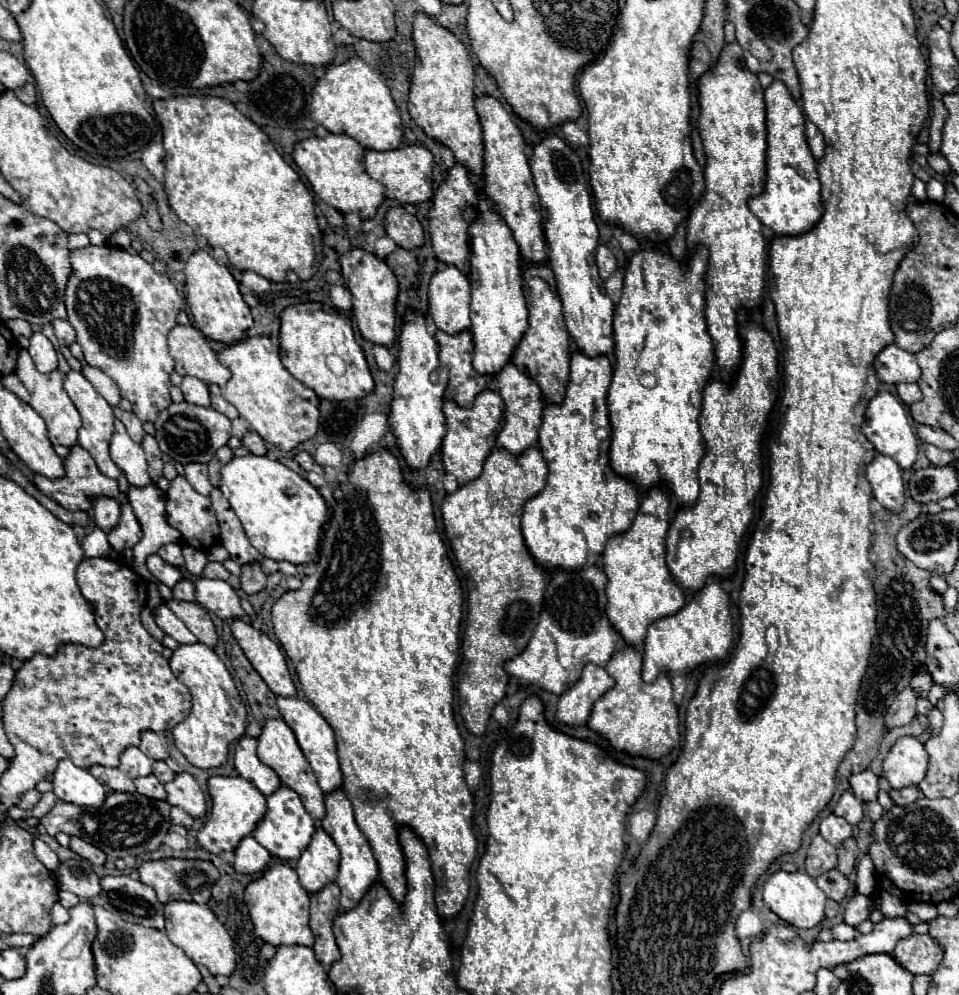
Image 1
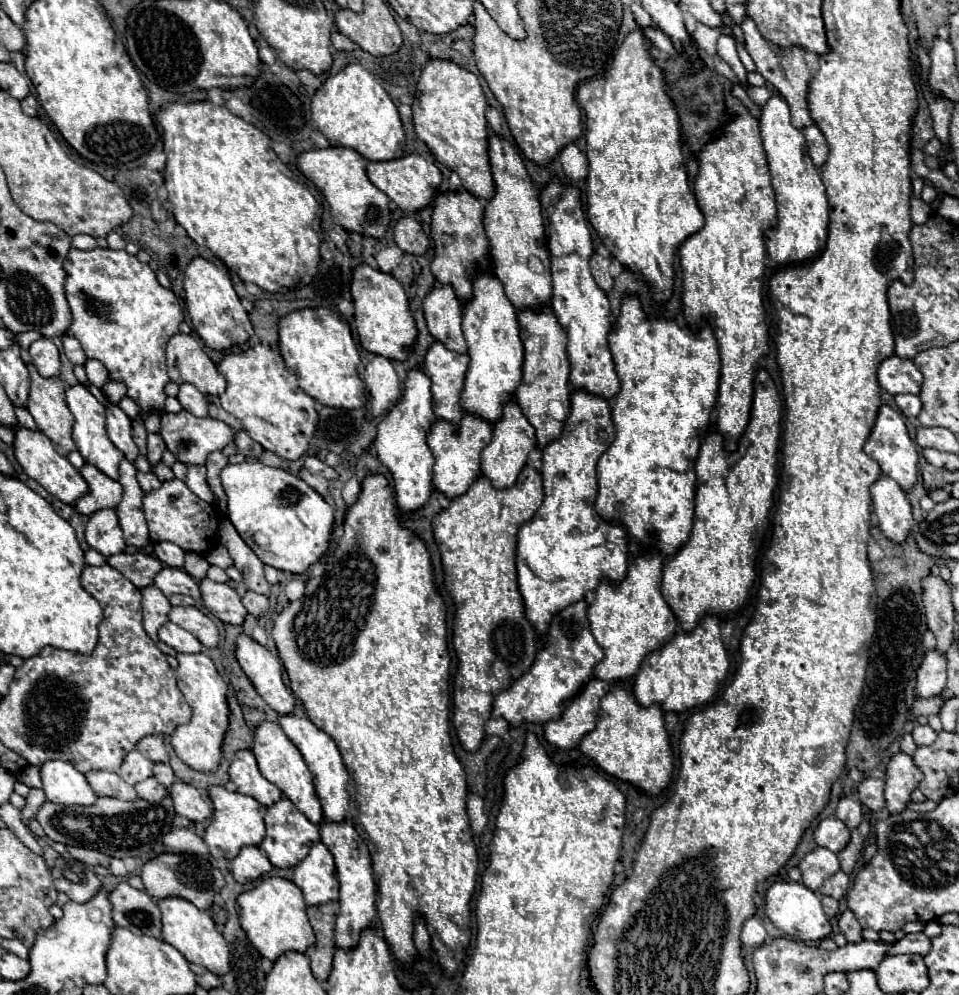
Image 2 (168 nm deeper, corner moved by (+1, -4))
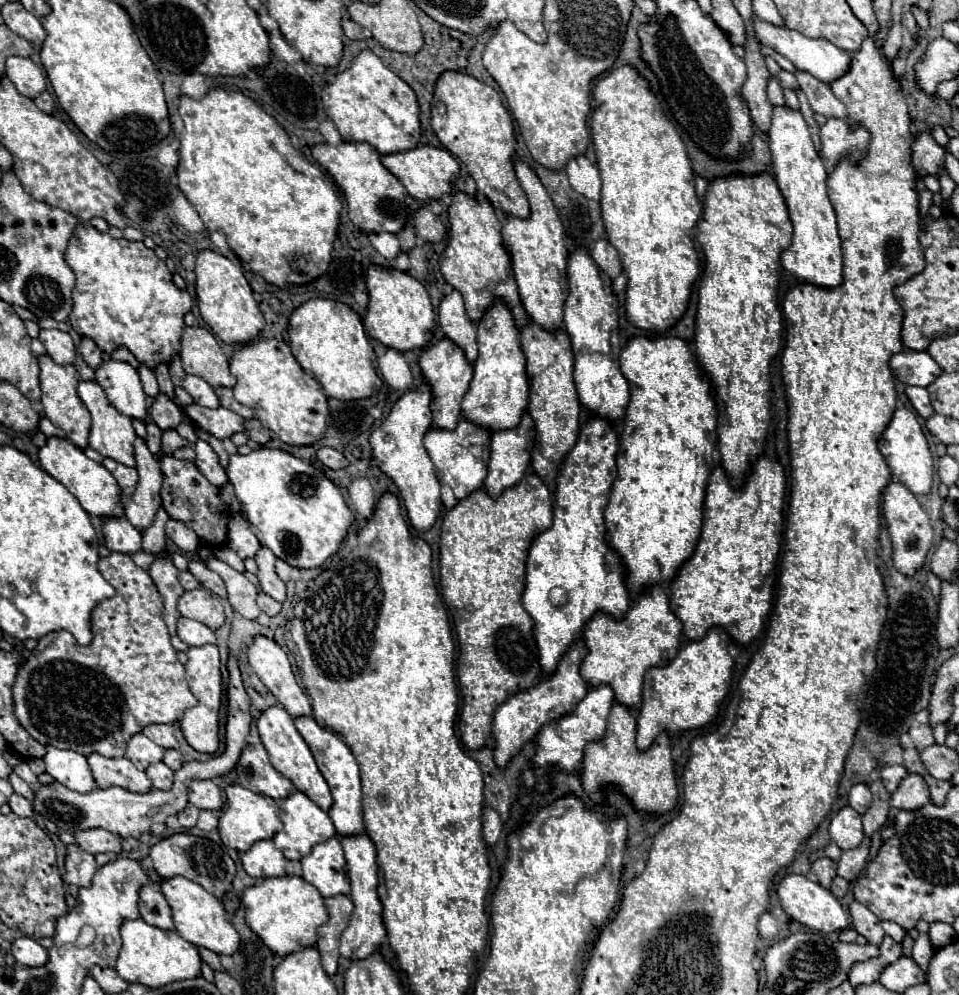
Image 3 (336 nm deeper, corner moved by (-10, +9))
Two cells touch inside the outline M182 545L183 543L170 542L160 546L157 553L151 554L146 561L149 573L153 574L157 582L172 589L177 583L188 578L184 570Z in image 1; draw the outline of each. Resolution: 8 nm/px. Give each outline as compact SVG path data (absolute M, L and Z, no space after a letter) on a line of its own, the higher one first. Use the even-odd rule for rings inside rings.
M170 542L165 546L160 546L157 555L171 566L184 570L184 556L182 554L183 543Z
M157 553L151 554L151 557L148 557L146 562L149 573L153 574L157 582L161 582L161 584L165 584L169 588L173 589L177 583L188 578L185 570L167 564Z

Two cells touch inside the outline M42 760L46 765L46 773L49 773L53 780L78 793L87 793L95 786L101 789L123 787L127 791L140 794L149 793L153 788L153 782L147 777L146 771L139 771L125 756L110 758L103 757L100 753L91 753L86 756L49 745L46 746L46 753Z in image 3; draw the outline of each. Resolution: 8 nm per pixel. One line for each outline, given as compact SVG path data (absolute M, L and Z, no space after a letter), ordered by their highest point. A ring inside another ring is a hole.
M49 745L46 746L46 753L42 760L46 765L46 773L68 789L87 793L95 788L95 779L91 774L86 755Z
M100 753L86 756L96 787L123 787L133 793L149 793L153 782L147 777L146 771L139 771L133 762L123 757L103 757Z

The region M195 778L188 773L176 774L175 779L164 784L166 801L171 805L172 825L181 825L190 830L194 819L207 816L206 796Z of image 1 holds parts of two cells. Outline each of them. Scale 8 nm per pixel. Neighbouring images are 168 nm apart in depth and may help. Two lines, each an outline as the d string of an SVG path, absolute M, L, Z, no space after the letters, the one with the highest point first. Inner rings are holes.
M188 773L176 774L175 779L164 784L167 791L166 801L171 807L179 807L193 819L207 816L206 796L195 778Z
M172 807L170 812L170 820L172 825L181 825L185 829L191 829L191 826L194 824L194 819L191 815L187 814L185 810L182 810L182 808L179 807Z

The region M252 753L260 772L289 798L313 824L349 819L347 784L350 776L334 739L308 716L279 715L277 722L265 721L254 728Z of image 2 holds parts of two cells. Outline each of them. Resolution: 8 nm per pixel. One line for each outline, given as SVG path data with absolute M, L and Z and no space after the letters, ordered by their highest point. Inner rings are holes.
M282 714L278 717L280 727L290 740L300 750L300 754L304 757L304 761L310 772L312 772L313 783L316 794L319 796L321 802L324 820L338 822L344 819L349 819L349 796L347 791L347 784L350 776L340 755L338 745L334 739L328 736L324 730L321 730L308 716L298 716L298 714Z
M265 721L255 727L254 730L252 753L256 757L258 768L260 768L264 778L276 785L281 790L282 795L289 798L294 806L298 807L298 810L301 810L302 814L310 819L310 822L320 825L324 821L321 802L318 794L316 794L312 772L306 765L300 750L284 734L278 722Z

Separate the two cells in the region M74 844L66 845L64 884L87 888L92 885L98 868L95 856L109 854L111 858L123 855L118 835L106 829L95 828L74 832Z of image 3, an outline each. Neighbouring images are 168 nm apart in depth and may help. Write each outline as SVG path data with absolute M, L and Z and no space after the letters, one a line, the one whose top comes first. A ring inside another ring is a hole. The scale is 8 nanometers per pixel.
M86 829L73 834L74 844L79 845L83 851L87 851L93 856L98 855L98 853L107 853L111 858L123 855L120 838L106 829Z
M66 845L65 874L62 876L64 884L87 888L92 885L95 870L98 868L95 856L83 851L79 845Z

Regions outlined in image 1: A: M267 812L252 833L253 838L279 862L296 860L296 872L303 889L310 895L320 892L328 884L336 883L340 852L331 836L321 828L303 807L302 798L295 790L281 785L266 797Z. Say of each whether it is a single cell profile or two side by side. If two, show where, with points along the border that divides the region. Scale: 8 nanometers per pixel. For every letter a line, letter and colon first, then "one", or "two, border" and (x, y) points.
A: two, border (317, 823), (313, 835), (297, 860)

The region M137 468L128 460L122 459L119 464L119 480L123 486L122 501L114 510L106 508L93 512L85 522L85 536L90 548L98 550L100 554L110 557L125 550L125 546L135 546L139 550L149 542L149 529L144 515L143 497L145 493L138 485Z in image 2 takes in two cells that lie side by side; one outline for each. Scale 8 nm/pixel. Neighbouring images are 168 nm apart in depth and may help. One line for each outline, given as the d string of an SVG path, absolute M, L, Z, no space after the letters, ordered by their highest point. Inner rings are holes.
M128 460L119 464L119 480L123 486L122 501L115 508L125 544L139 550L149 542L149 529L144 515L143 497L145 493L138 485L137 468Z
M106 508L93 512L85 520L85 536L90 548L110 557L125 550L125 540L116 510Z

